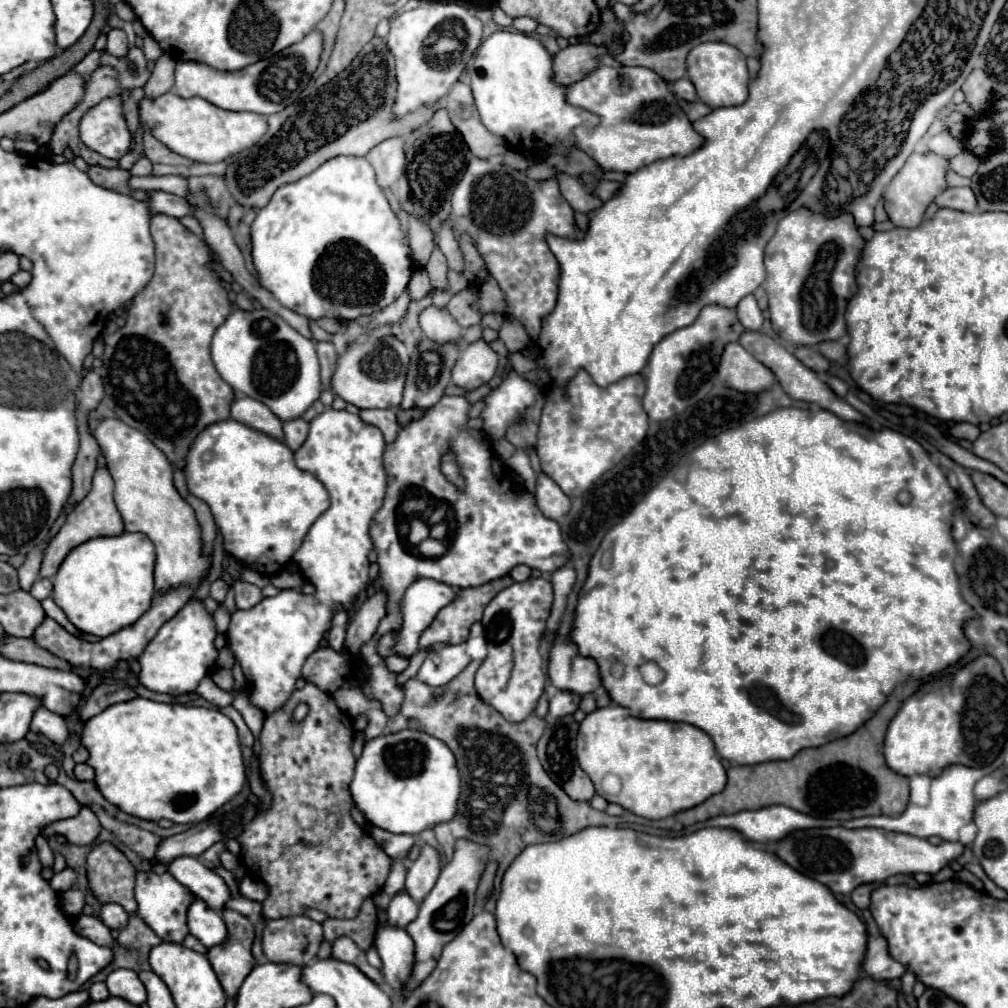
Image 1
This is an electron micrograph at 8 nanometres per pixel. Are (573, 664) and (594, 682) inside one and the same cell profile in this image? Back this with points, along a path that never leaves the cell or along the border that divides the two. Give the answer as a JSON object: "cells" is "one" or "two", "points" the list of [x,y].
{"cells":"one","points":[[580,676]]}

